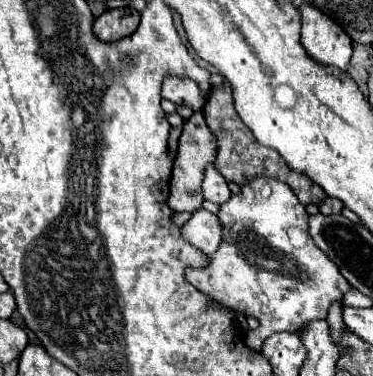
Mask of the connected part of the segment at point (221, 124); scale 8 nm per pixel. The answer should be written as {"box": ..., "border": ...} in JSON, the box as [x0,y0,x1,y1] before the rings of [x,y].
{"box":[203,82,327,206],"border":[[[225,82],[221,88],[211,90],[211,94],[209,94],[209,98],[203,106],[203,114],[205,114],[209,130],[217,138],[217,158],[215,158],[217,170],[225,176],[227,182],[237,182],[239,184],[239,182],[245,182],[245,180],[255,178],[255,176],[271,176],[271,178],[277,178],[281,182],[287,182],[303,204],[317,204],[319,206],[327,198],[327,194],[325,194],[325,190],[321,190],[321,186],[317,186],[305,174],[293,172],[285,164],[281,154],[277,154],[275,150],[271,150],[267,146],[261,146],[253,138],[253,132],[243,122],[239,122],[239,116],[237,116],[235,106],[233,106],[233,96],[231,96],[229,82]]]}

